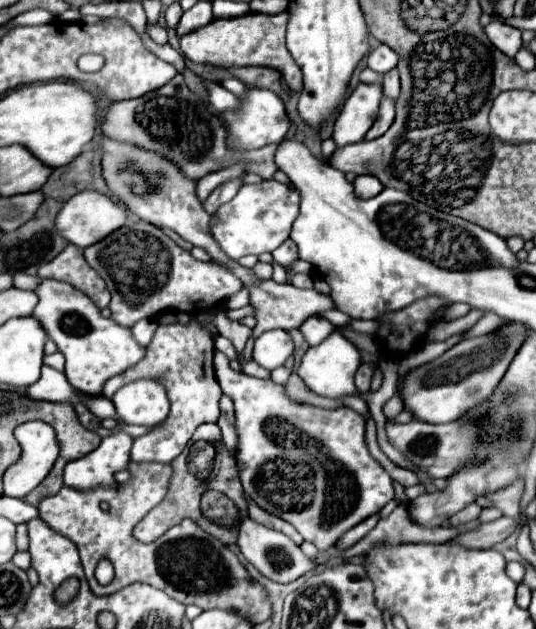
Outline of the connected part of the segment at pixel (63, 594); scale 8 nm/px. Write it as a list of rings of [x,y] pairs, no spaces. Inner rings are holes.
[[[77,579],[63,581],[63,585],[55,591],[55,599],[57,599],[59,603],[67,603],[67,601],[73,599],[73,595],[77,593],[77,587],[79,587],[79,581],[77,581]]]

